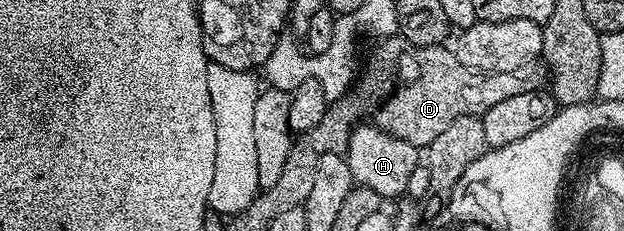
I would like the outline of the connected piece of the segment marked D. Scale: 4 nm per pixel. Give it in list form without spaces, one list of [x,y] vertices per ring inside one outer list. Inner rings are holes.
[[[399,35],[385,36],[379,43],[380,50],[364,77],[364,93],[357,95],[357,102],[349,99],[331,102],[322,119],[318,119],[316,126],[306,134],[313,154],[343,154],[348,148],[353,129],[361,120],[360,105],[364,109],[370,108],[375,97],[380,97],[380,102],[372,109],[371,124],[406,143],[426,147],[438,139],[438,135],[442,135],[442,131],[446,131],[454,119],[462,115],[480,117],[494,104],[531,94],[539,90],[536,88],[540,81],[544,83],[549,80],[547,68],[536,63],[516,73],[475,73],[473,69],[462,67],[455,52],[444,45],[418,47]]]

